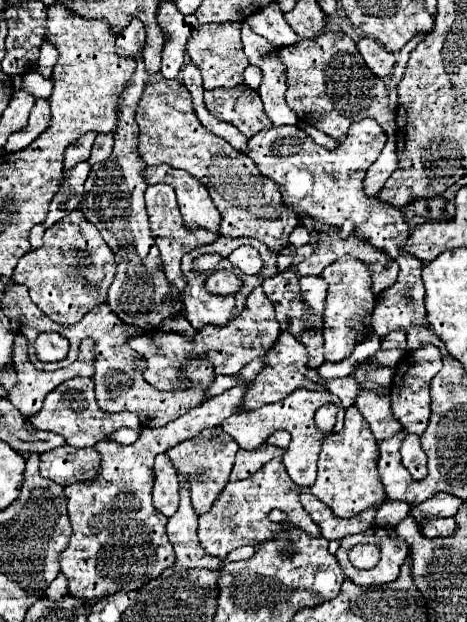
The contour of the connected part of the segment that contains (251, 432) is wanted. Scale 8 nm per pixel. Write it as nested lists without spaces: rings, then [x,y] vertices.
[[[296,389],[292,395],[288,395],[286,399],[278,401],[278,403],[268,403],[260,409],[252,409],[252,411],[240,411],[238,415],[228,417],[222,423],[222,429],[242,447],[242,449],[256,449],[260,443],[264,443],[276,429],[286,429],[292,435],[290,447],[284,453],[283,463],[285,465],[290,479],[294,483],[298,483],[300,487],[310,487],[316,481],[316,461],[318,461],[318,453],[320,453],[320,443],[322,443],[322,433],[316,429],[314,425],[314,413],[318,411],[318,407],[326,405],[326,403],[334,403],[338,407],[338,416],[334,432],[339,432],[343,428],[345,408],[341,405],[338,397],[330,397],[330,393],[312,393],[312,391],[304,391],[304,389]]]

